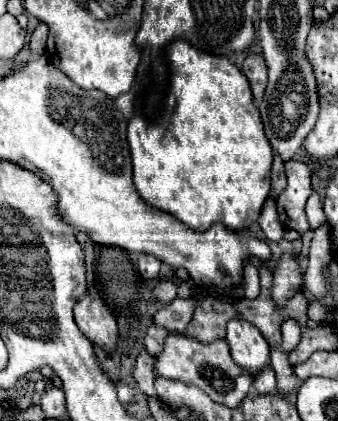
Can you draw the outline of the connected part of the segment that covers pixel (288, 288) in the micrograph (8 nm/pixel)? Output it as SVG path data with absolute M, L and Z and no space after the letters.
M284 252L278 266L274 268L272 282L272 300L278 308L284 308L286 302L302 290L302 272L298 266L298 256L294 252Z

